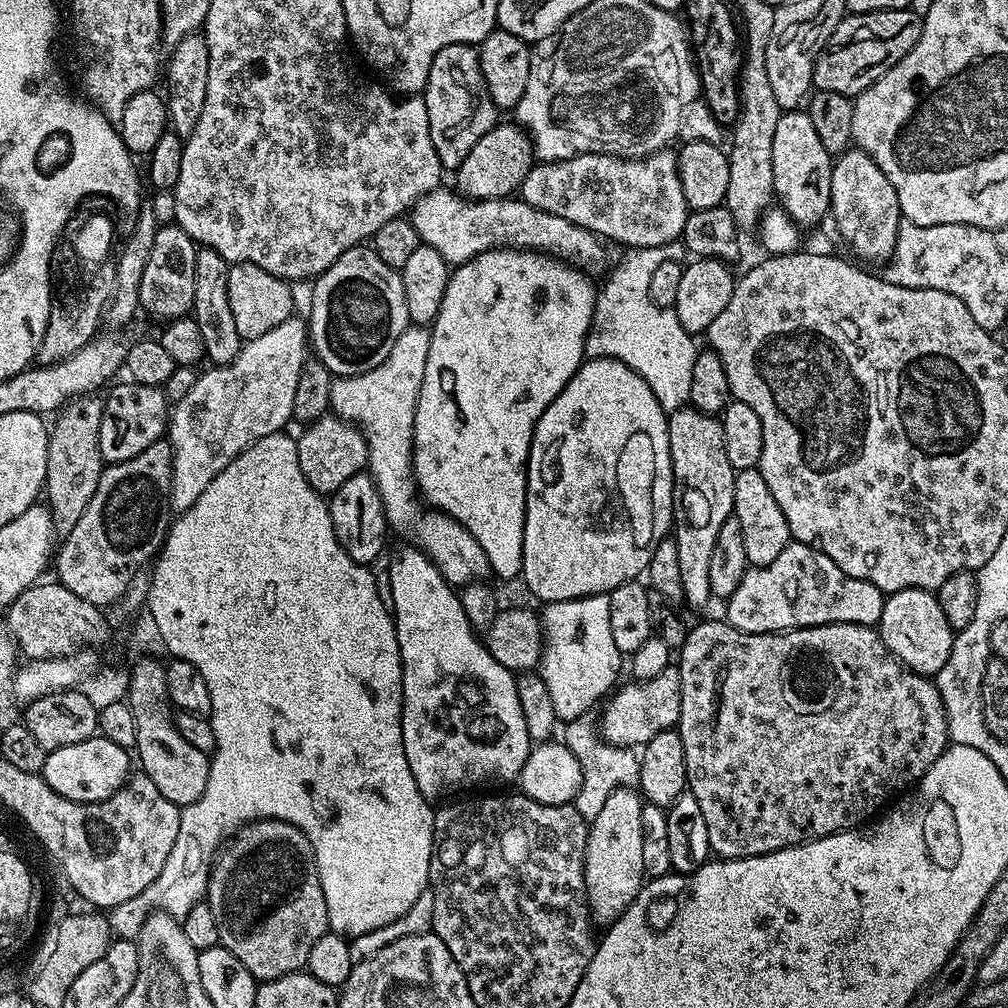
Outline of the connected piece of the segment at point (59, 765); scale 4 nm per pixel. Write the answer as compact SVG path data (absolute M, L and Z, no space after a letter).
M102 735L91 736L89 740L74 742L74 746L62 746L48 754L44 763L43 778L48 785L62 798L93 804L110 798L123 788L128 782L130 769L128 769L129 749L114 746Z

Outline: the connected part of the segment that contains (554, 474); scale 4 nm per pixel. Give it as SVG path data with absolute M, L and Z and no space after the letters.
M593 356L584 363L566 382L562 394L546 406L542 418L538 418L538 426L532 435L532 449L528 455L528 489L526 490L526 514L524 515L524 537L522 538L522 581L540 599L540 602L562 602L578 600L582 596L603 596L613 592L631 580L640 580L650 566L650 558L654 558L654 550L658 542L662 542L674 524L672 515L672 459L670 458L670 438L668 437L669 413L654 398L654 390L646 386L646 378L642 378L626 362L616 360L612 356Z

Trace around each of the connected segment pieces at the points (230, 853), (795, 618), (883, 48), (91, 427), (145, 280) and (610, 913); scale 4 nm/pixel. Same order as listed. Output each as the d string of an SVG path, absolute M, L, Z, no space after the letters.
M253 820L228 837L212 861L206 903L214 914L220 944L250 970L257 982L307 969L310 946L329 931L326 898L322 894L314 850L306 834L285 820Z
M789 542L786 550L761 568L749 567L748 573L738 582L738 590L727 600L726 619L740 632L787 632L790 628L814 628L818 624L879 625L882 606L886 599L870 582L850 578L833 560L805 544Z
M911 8L902 10L878 10L877 12L867 12L866 14L845 15L840 25L834 30L834 34L828 36L828 41L824 43L824 49L816 56L816 61L812 64L812 87L816 90L834 90L834 94L857 97L862 90L866 90L890 66L894 66L912 49L914 42L922 34L924 25L921 13L912 11Z
M85 394L69 400L55 413L56 421L51 421L44 492L52 510L52 523L56 526L57 537L68 536L70 530L74 530L78 518L82 518L82 510L90 506L90 498L94 498L94 490L98 490L100 475L106 467L98 444L103 409L104 401L99 395Z
M173 222L157 227L154 238L154 250L150 250L150 262L142 270L140 287L140 308L150 315L157 316L160 322L177 320L180 316L189 315L194 302L194 254L197 243Z
M635 787L613 790L602 810L588 825L588 841L584 855L584 885L588 910L597 925L610 926L634 902L644 887L642 866L642 810L645 801Z

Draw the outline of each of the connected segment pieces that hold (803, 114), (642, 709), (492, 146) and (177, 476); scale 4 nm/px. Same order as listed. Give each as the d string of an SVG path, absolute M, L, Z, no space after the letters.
M784 110L778 118L772 143L774 154L774 196L779 207L793 222L801 226L816 224L829 215L832 206L830 178L834 157L822 146L822 138L814 130L807 111Z
M669 666L654 678L628 682L625 688L617 687L607 697L603 708L604 713L598 717L598 731L606 743L629 749L648 744L654 734L675 729L680 723L682 682L679 667Z
M515 122L497 123L478 142L474 150L462 158L462 166L455 169L455 187L461 196L469 200L499 200L508 198L519 189L523 180L534 165L532 138L521 125Z
M293 314L282 326L266 330L258 338L247 341L231 364L217 364L209 367L209 372L201 371L194 386L186 396L174 404L166 425L166 439L172 446L172 481L170 482L170 502L173 513L190 510L198 502L198 494L238 458L254 442L270 434L281 431L284 423L292 420L294 394L298 387L298 374L310 354L308 325L299 315Z

